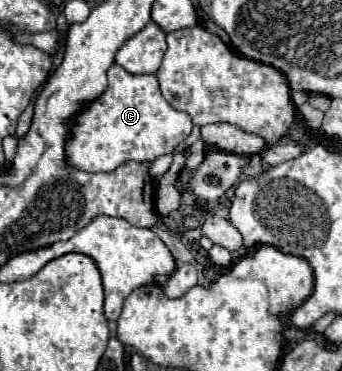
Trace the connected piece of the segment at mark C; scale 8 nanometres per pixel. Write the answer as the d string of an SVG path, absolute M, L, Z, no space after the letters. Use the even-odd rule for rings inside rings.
M113 65L107 73L107 91L87 105L67 141L67 161L83 171L113 171L125 161L155 161L165 153L175 153L189 137L193 123L187 113L171 109L163 99L155 75L131 75L123 67Z

